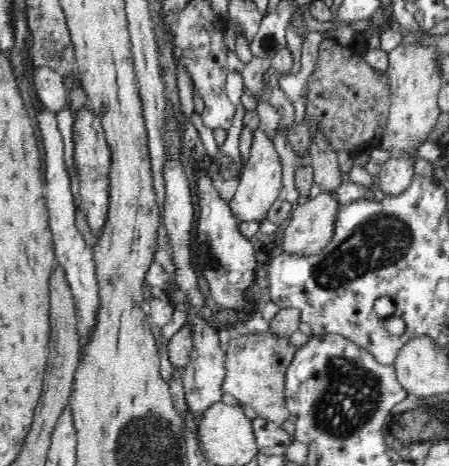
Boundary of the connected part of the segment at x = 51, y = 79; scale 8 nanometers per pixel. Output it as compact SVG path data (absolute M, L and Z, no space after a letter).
M37 67L33 73L38 98L50 111L59 112L66 104L63 78L47 67Z

